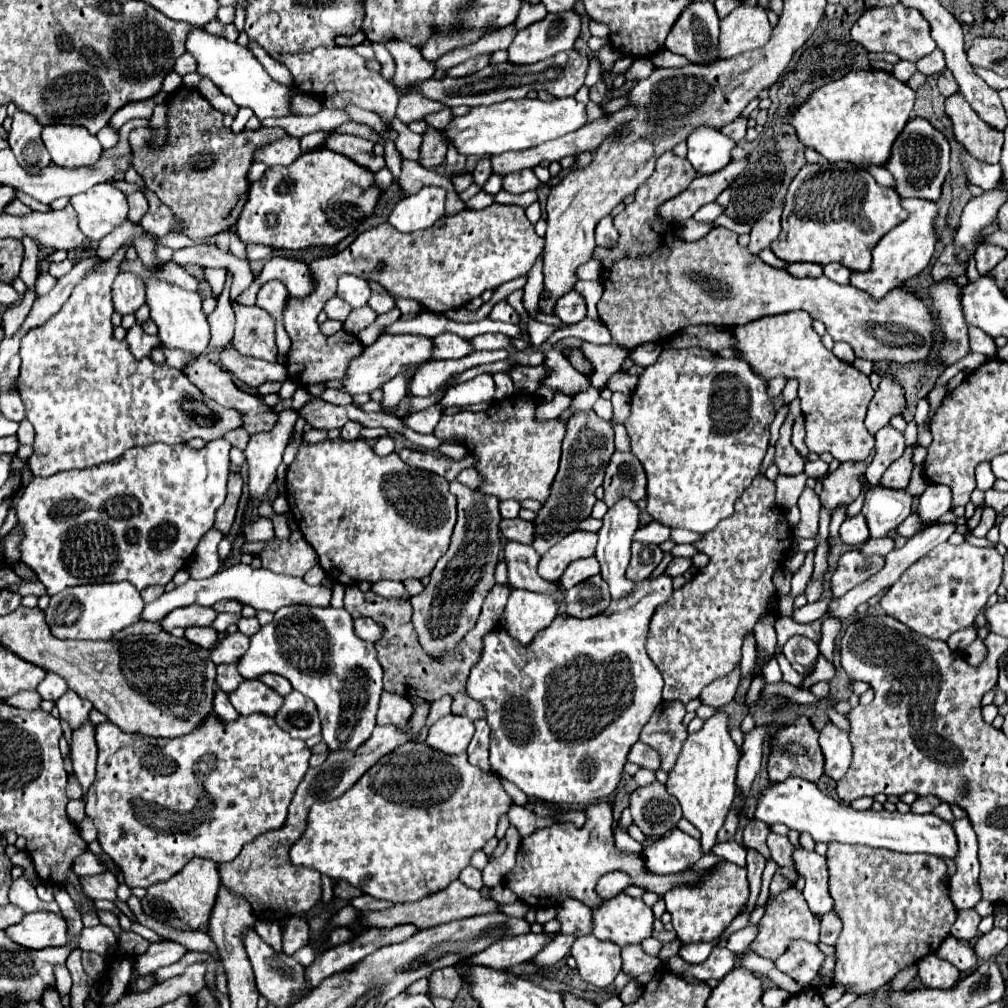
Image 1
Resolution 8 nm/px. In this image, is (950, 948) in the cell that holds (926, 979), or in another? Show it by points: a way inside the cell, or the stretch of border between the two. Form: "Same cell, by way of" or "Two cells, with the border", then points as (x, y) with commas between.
Two cells, with the border (935, 954), (936, 956), (942, 957), (944, 960), (950, 961), (950, 964), (955, 965), (955, 967), (963, 974)

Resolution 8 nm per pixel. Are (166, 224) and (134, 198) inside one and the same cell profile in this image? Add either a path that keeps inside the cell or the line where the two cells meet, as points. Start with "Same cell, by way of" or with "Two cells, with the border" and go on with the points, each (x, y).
Two cells, with the border (140, 224), (141, 219), (143, 219), (145, 213), (147, 213), (148, 211), (148, 201), (147, 198), (143, 195), (143, 193)

